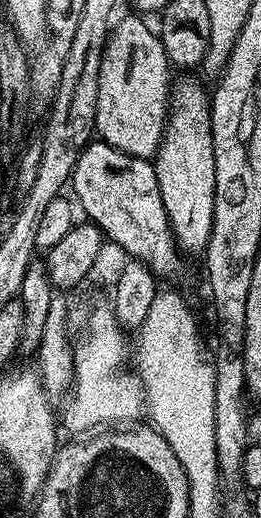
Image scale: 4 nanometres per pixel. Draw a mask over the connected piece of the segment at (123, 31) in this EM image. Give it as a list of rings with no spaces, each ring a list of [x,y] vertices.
[[[139,19],[118,20],[103,50],[103,68],[97,81],[98,138],[121,153],[153,157],[159,151],[161,132],[169,110],[169,64],[167,54],[153,33]]]

